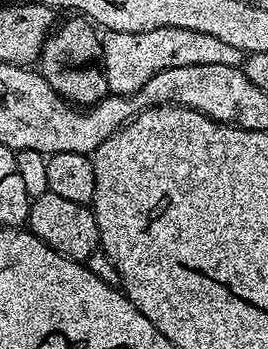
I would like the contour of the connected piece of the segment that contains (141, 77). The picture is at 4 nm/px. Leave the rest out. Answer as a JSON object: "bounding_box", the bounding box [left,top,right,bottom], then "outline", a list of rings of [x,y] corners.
{"bounding_box":[101,27,245,95],"outline":[[[162,27],[161,29],[138,31],[138,33],[125,33],[124,31],[106,30],[101,37],[103,68],[105,69],[107,90],[112,95],[131,95],[141,89],[154,73],[162,69],[177,68],[180,65],[217,64],[242,66],[245,53],[225,41],[219,41],[217,37],[205,33],[197,33],[196,30],[183,30],[176,27]]]}

